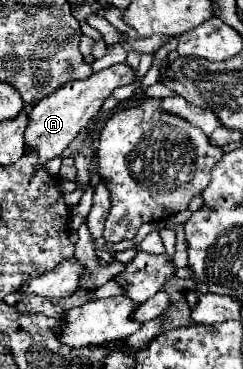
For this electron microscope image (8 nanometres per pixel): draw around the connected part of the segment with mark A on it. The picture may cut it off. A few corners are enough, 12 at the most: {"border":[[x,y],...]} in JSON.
{"border":[[127,64],[73,80],[27,112],[27,154],[61,156],[109,94]]}

